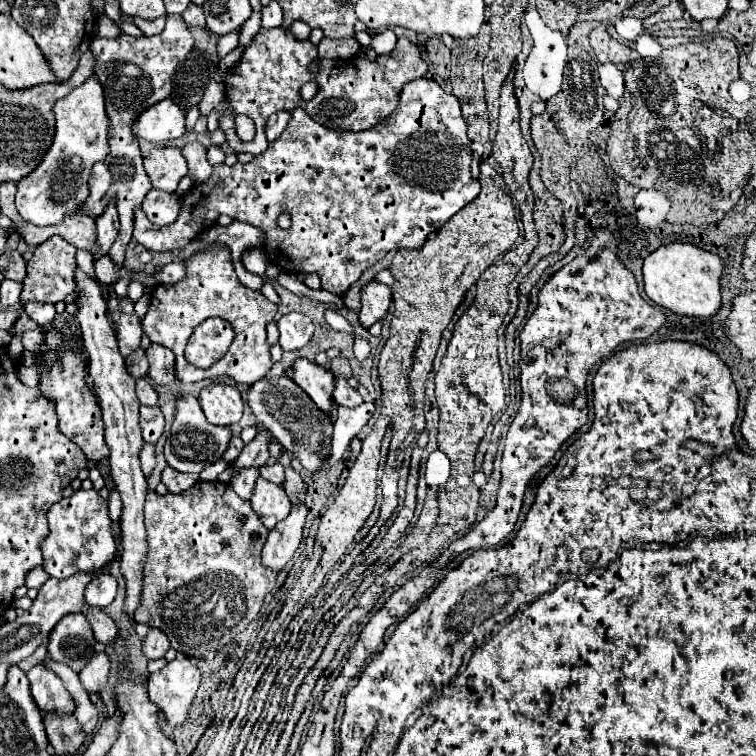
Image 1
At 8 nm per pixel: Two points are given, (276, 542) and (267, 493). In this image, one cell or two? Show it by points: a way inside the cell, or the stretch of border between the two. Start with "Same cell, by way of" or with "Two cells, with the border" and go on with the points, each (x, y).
Two cells, with the border (269, 530), (271, 530), (271, 528), (274, 528), (281, 520), (285, 520), (285, 518), (289, 516), (289, 514), (291, 513), (292, 503)

